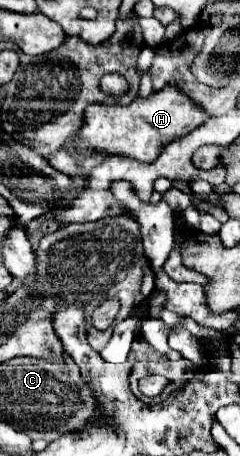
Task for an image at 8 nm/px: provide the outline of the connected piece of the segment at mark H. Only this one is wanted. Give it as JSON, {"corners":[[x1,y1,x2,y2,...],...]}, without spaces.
{"corners":[[166,87,160,93,152,93,150,99,140,99,128,107,106,107,106,105,88,105,82,113,82,127,78,139,74,141,76,153,82,157,94,155,120,155,130,157,142,163,152,163,164,145,176,137,184,137,188,131,196,129,208,115,190,101,184,93,174,87]]}

